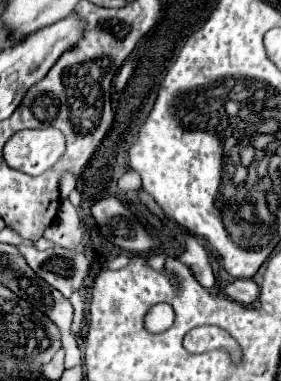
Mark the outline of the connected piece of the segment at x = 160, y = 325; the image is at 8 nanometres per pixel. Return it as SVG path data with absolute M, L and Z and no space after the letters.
M156 304L150 310L150 314L146 316L146 330L150 330L150 332L164 332L168 326L172 326L172 322L174 322L172 306Z

